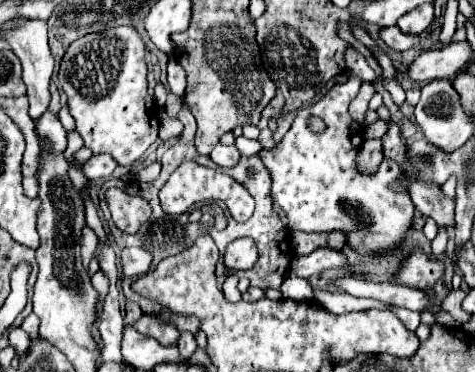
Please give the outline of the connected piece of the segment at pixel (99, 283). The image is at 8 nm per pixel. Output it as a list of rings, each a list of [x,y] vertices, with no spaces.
[[[97,271],[95,275],[91,275],[91,281],[93,281],[93,287],[99,291],[99,305],[97,305],[97,311],[101,313],[101,307],[103,307],[103,299],[105,299],[105,291],[107,291],[105,275],[101,275],[101,271]]]

